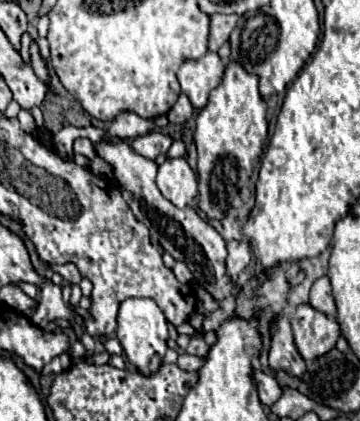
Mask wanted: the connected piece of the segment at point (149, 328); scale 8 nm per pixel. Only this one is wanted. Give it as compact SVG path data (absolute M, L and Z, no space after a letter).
M126 298L118 310L118 328L116 336L124 348L124 356L132 362L142 374L153 374L162 364L162 356L168 350L168 320L152 298Z

